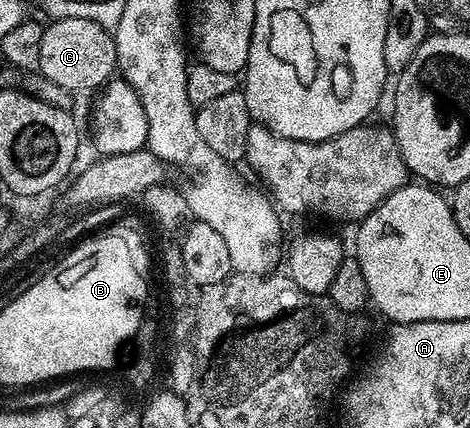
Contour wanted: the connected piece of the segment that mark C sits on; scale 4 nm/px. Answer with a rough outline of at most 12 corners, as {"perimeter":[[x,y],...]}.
{"perimeter":[[58,19],[42,33],[39,74],[96,93],[117,74],[113,32]]}

